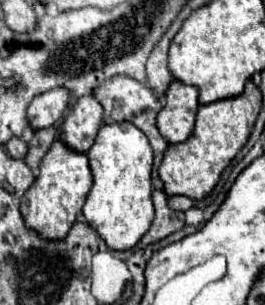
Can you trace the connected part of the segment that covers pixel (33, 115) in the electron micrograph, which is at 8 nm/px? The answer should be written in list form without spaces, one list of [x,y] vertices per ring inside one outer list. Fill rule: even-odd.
[[[57,87],[53,91],[41,93],[33,99],[33,103],[27,109],[27,117],[33,129],[45,129],[51,127],[55,121],[67,115],[67,111],[73,107],[71,93],[65,87]]]

